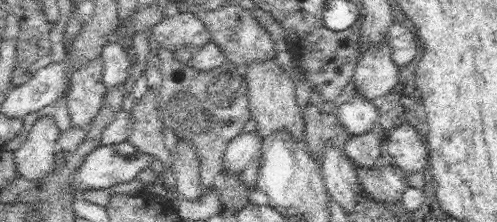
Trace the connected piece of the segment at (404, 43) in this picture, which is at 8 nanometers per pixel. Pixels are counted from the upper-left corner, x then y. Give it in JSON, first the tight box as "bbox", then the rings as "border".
{"bbox":[385,22,419,73],"border":[[[395,22],[389,26],[385,40],[389,44],[393,61],[408,73],[419,45],[415,31],[408,24]]]}

